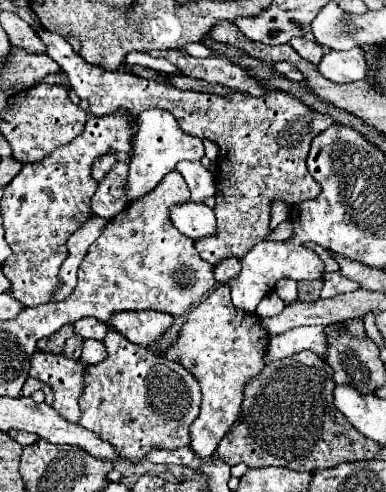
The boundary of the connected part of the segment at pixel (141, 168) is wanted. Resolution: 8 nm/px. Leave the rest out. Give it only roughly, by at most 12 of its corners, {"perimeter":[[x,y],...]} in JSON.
{"perimeter":[[165,109],[139,117],[129,201],[149,193],[179,161],[201,161],[201,137],[181,133]]}

